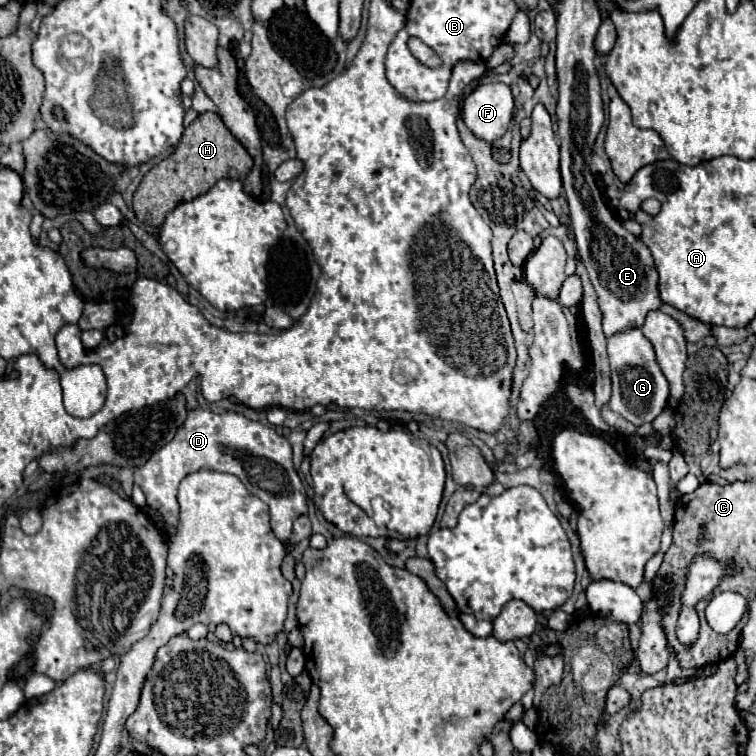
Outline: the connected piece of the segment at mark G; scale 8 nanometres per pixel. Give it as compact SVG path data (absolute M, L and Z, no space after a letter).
M640 329L620 331L608 337L608 357L612 369L612 397L608 403L610 409L634 425L654 421L666 407L668 381L654 359L652 343L642 335Z

